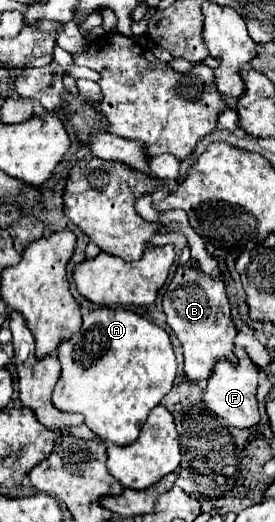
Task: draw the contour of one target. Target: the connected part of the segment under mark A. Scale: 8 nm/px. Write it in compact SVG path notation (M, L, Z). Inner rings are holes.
M99 308L83 314L83 326L57 350L61 378L53 404L63 412L79 412L101 438L119 446L137 440L149 412L173 388L177 360L163 328L123 308Z

